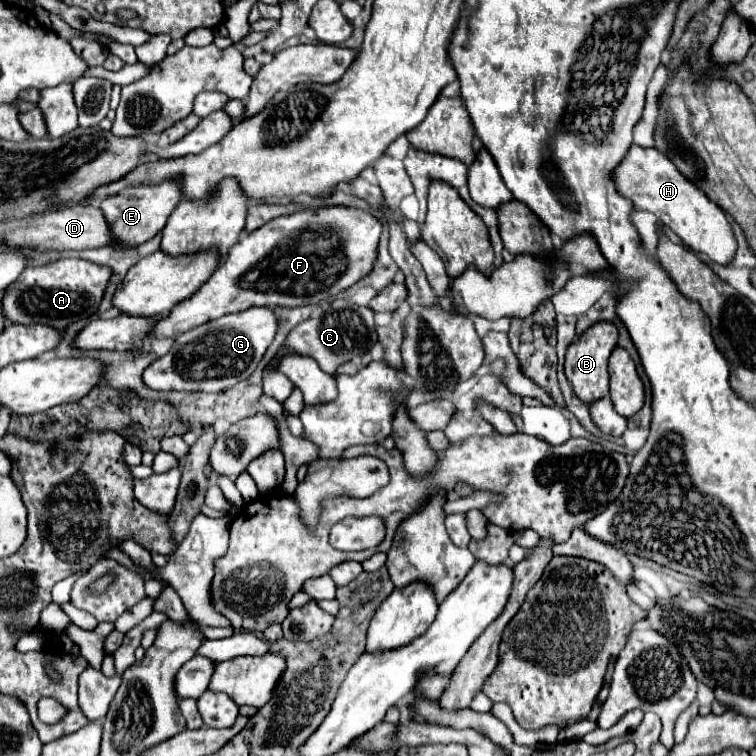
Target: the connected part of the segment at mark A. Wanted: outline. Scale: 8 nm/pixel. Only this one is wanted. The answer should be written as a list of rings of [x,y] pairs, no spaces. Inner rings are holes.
[[[61,258],[39,268],[27,266],[21,276],[5,288],[3,314],[13,324],[45,324],[63,330],[71,322],[95,314],[103,298],[103,290],[109,282],[109,276],[109,268],[95,266],[87,260],[77,258]]]

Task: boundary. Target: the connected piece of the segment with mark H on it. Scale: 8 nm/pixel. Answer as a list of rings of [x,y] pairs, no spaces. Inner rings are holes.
[[[631,144],[621,164],[613,170],[611,180],[617,186],[617,192],[633,202],[635,210],[653,212],[693,252],[705,254],[715,264],[727,264],[733,260],[737,242],[725,212],[713,200],[709,200],[701,188],[689,182],[657,148],[641,148]]]

